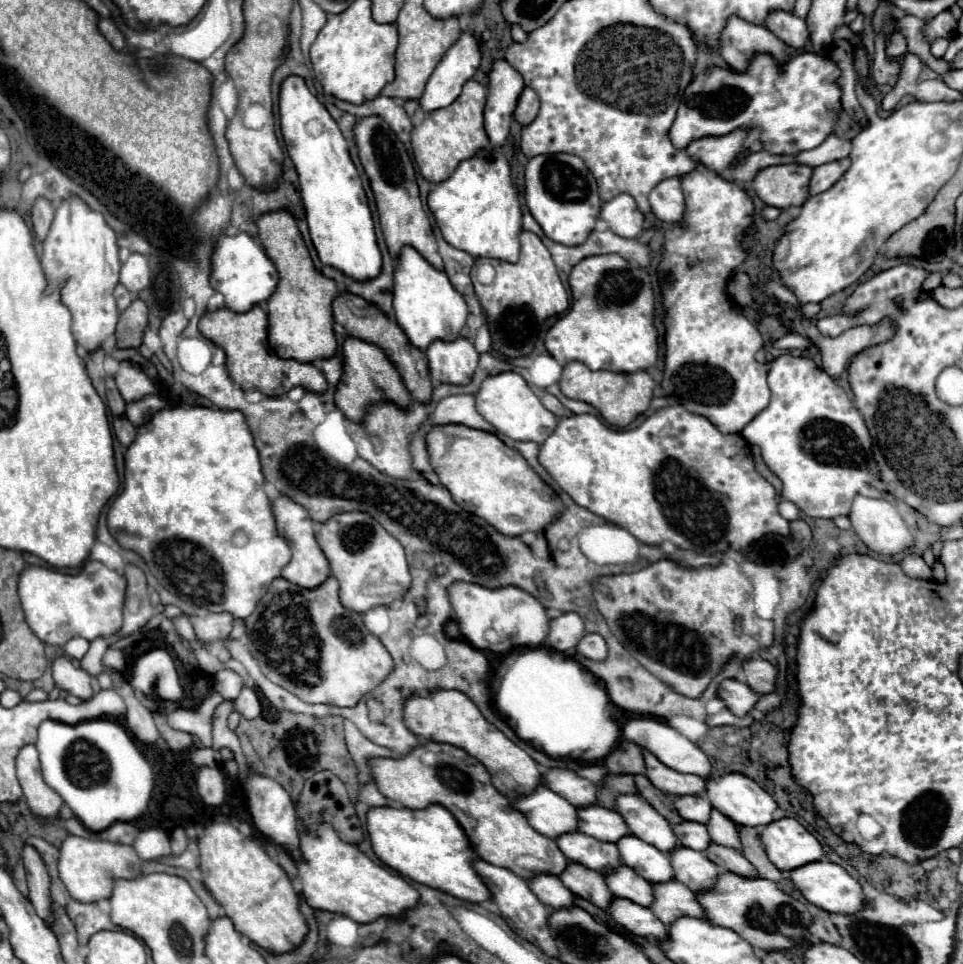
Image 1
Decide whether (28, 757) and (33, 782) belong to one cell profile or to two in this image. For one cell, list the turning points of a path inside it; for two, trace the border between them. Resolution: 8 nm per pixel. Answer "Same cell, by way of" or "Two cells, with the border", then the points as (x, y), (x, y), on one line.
Same cell, by way of (28, 770)

